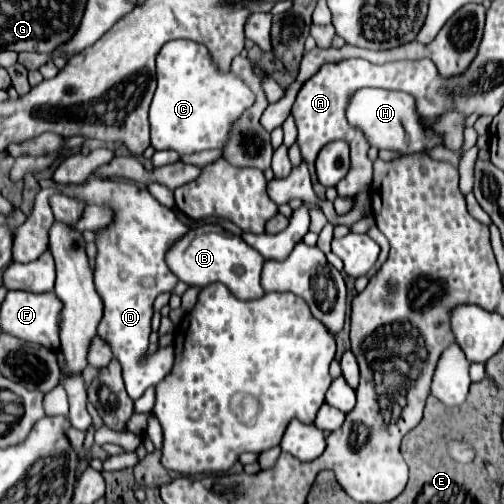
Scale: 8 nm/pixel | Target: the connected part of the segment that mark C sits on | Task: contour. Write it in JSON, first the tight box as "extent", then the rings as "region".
{"extent":[149,40,255,156],"region":[[[191,40],[167,42],[157,54],[157,90],[149,112],[151,146],[175,150],[181,156],[213,148],[223,150],[235,122],[253,102],[255,94],[241,76],[231,70],[221,72],[205,46]]]}

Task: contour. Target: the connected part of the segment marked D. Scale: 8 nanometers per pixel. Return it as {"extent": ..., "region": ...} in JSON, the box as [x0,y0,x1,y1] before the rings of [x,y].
{"extent":[47,178,189,400],"region":[[[105,178],[89,180],[87,184],[59,186],[49,180],[47,186],[81,198],[89,204],[107,204],[115,212],[111,226],[99,230],[97,240],[97,266],[95,266],[95,288],[105,304],[105,314],[99,324],[99,336],[113,348],[119,364],[123,366],[123,380],[127,394],[137,400],[149,386],[157,386],[173,370],[175,350],[161,348],[149,354],[149,334],[153,302],[163,292],[173,292],[177,286],[177,276],[169,270],[165,256],[171,246],[181,240],[189,228],[177,220],[171,208],[161,206],[147,190],[137,188],[127,182],[111,182]]]}

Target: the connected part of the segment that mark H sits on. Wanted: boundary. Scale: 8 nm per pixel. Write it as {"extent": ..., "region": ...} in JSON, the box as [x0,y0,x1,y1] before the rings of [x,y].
{"extent":[347,88,441,154],"region":[[[363,88],[363,92],[353,94],[353,100],[347,108],[347,120],[349,124],[361,128],[369,144],[377,146],[379,150],[387,148],[387,150],[397,150],[401,154],[413,154],[413,152],[425,152],[427,148],[441,144],[441,140],[437,140],[437,136],[433,136],[431,130],[421,128],[413,98],[405,92]]]}

